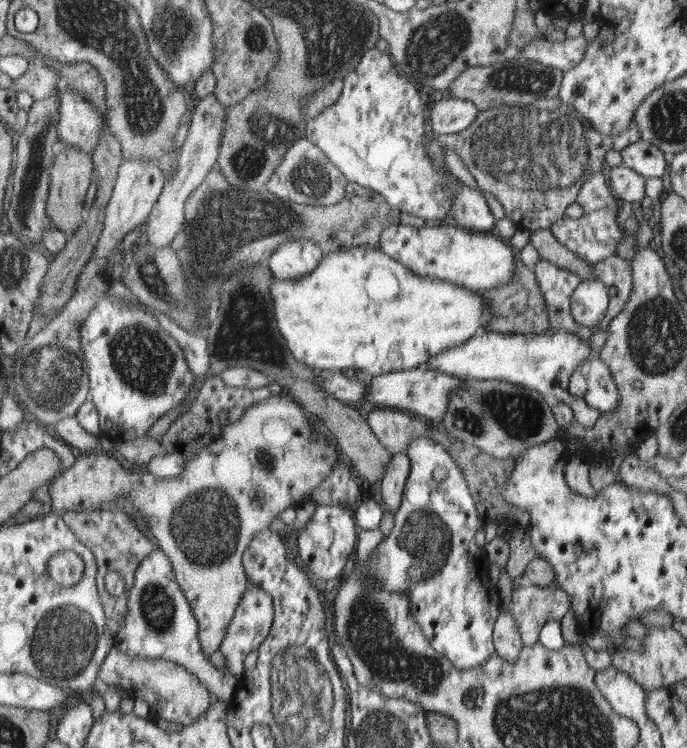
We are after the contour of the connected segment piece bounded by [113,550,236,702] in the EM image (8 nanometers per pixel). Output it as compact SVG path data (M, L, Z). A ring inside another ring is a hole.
M156 550L149 554L138 566L134 585L127 592L128 612L122 623L122 630L114 635L113 647L124 651L130 658L142 660L168 660L183 666L194 675L208 690L215 700L230 700L234 694L236 677L232 671L214 667L214 664L202 652L198 638L198 622L193 614L192 604L185 597L184 591L175 580L171 562L166 554Z

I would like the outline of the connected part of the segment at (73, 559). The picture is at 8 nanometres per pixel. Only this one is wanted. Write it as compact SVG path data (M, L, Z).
M60 551L54 553L54 558L50 558L48 575L51 581L62 588L70 588L82 581L84 573L84 562L74 551Z

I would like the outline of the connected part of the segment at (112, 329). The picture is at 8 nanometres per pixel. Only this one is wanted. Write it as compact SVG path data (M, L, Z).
M104 296L95 309L81 322L79 335L89 371L89 396L99 414L100 434L110 442L122 442L146 434L154 422L170 408L176 408L194 386L194 373L189 369L184 350L158 324L150 311L128 307L117 296Z

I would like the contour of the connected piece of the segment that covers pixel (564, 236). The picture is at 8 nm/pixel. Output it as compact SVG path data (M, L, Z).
M601 208L592 212L584 213L576 220L565 214L550 226L554 238L564 246L569 253L576 253L580 258L597 263L605 258L616 255L616 245L624 238L622 227L618 224L618 214L624 213L624 208L619 210Z

